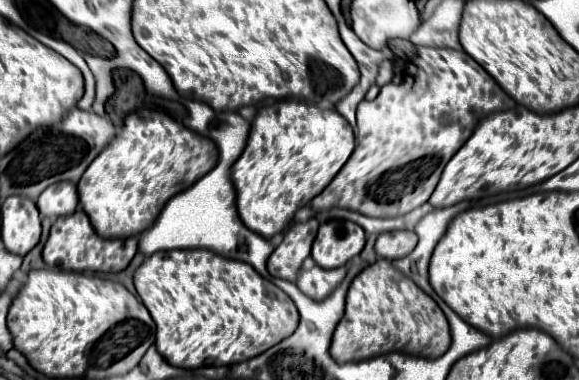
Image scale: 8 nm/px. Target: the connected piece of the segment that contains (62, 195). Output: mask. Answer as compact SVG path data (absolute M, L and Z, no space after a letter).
M62 182L62 184L52 184L46 188L38 202L38 212L48 218L58 218L58 216L68 216L76 210L78 206L78 190L76 184L72 182Z

